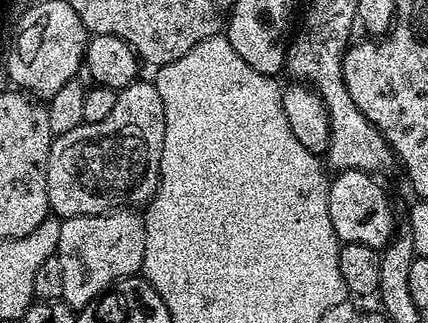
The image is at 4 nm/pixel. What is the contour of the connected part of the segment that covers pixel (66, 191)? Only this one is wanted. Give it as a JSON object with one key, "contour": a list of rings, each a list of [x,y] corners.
{"contour":[[[143,77],[137,78],[135,82],[126,85],[117,90],[116,100],[114,101],[114,110],[102,121],[93,123],[84,122],[78,125],[78,129],[70,129],[70,133],[62,133],[55,136],[52,140],[50,157],[48,158],[48,172],[46,173],[46,185],[48,186],[48,206],[53,216],[61,220],[70,217],[82,217],[83,215],[104,215],[107,211],[119,211],[121,209],[136,209],[141,205],[147,204],[155,195],[160,184],[160,162],[162,161],[162,141],[166,133],[166,117],[162,113],[162,97],[158,97],[158,89],[155,82],[148,83]]]}

